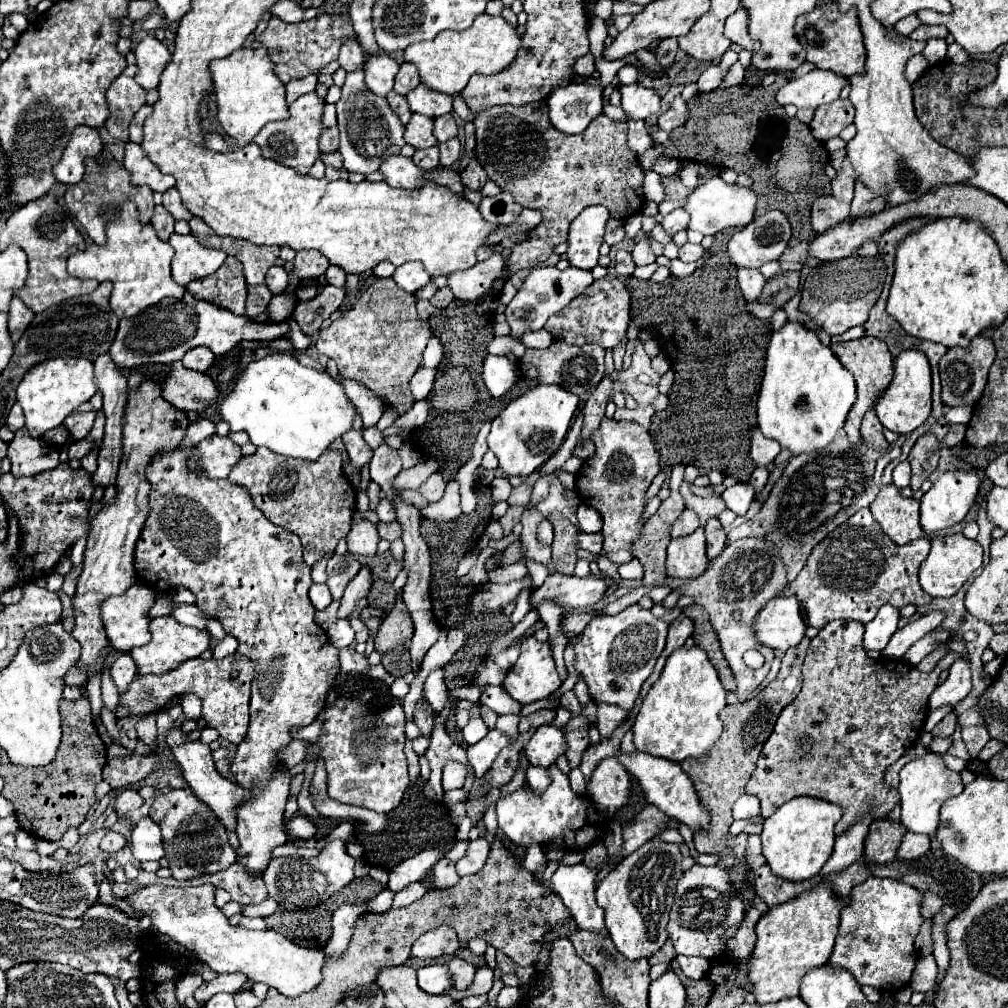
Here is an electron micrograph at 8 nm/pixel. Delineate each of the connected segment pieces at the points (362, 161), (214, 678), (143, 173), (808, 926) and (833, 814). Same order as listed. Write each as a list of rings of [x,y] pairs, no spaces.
[[[364,68],[346,74],[346,82],[342,86],[342,96],[336,102],[338,108],[338,128],[340,128],[340,148],[344,168],[348,172],[370,174],[380,168],[380,164],[394,154],[400,154],[400,148],[406,144],[402,138],[404,126],[388,108],[382,96],[372,94],[364,86]]]
[[[234,652],[222,660],[186,660],[180,668],[164,672],[164,676],[136,676],[126,692],[120,694],[120,706],[126,706],[130,716],[144,716],[148,712],[162,710],[170,700],[178,700],[184,694],[196,694],[202,700],[202,718],[208,728],[220,732],[220,738],[240,744],[248,730],[248,702],[250,702],[250,682],[256,674],[256,662],[248,660],[244,654]]]
[[[128,142],[126,144],[126,154],[124,154],[124,168],[132,174],[132,184],[134,186],[150,186],[156,192],[166,192],[168,188],[174,186],[174,178],[162,174],[152,160],[142,152],[140,144]]]
[[[820,884],[814,886],[808,892],[802,892],[798,898],[770,908],[768,914],[756,924],[756,946],[752,952],[752,958],[748,962],[748,980],[752,984],[752,994],[758,1004],[768,1004],[768,1002],[780,1002],[784,998],[794,998],[798,996],[798,984],[802,976],[814,968],[824,964],[834,948],[834,938],[838,932],[838,920],[840,920],[840,910],[846,906],[846,900],[838,898],[832,894],[832,886]]]
[[[792,798],[764,820],[762,854],[772,874],[784,880],[808,880],[820,872],[834,848],[834,826],[842,818],[842,808],[820,798]]]

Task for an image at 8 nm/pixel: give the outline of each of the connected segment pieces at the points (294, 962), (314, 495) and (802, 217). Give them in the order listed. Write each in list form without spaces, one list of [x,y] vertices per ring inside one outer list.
[[[202,884],[198,888],[174,888],[174,886],[144,886],[124,900],[142,916],[150,916],[152,928],[188,952],[196,954],[218,974],[242,972],[252,982],[264,982],[274,986],[284,996],[298,996],[320,984],[320,968],[324,964],[324,952],[314,948],[302,948],[280,936],[274,930],[248,930],[244,926],[232,926],[230,920],[214,904],[216,888]]]
[[[258,448],[252,456],[242,456],[228,474],[232,482],[246,488],[252,502],[264,516],[302,540],[304,562],[312,566],[320,556],[334,550],[338,540],[350,530],[350,518],[356,506],[356,490],[342,472],[342,452],[328,450],[318,460],[284,458],[268,448]]]
[[[780,74],[774,84],[770,86],[732,86],[732,88],[716,88],[708,94],[696,94],[692,100],[688,100],[688,110],[690,116],[684,126],[676,128],[670,138],[664,142],[664,156],[668,158],[680,158],[680,160],[692,160],[692,162],[708,162],[716,168],[732,168],[738,174],[746,174],[754,180],[754,192],[758,196],[758,206],[756,206],[756,216],[764,214],[766,210],[780,208],[790,224],[792,224],[792,240],[790,246],[796,246],[800,242],[812,242],[818,234],[810,226],[810,210],[812,204],[820,198],[830,194],[830,180],[824,174],[824,168],[828,164],[828,150],[822,148],[824,144],[816,142],[812,138],[810,144],[810,128],[802,124],[798,118],[788,118],[780,116],[786,114],[780,104],[776,104],[776,88],[786,84],[786,76]]]

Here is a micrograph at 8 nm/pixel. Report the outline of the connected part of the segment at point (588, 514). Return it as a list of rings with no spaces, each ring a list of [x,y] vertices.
[[[580,504],[576,514],[578,514],[578,524],[580,524],[582,532],[600,532],[602,530],[602,518],[594,508]]]

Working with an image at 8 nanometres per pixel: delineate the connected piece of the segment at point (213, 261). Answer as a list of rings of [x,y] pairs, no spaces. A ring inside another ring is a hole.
[[[172,234],[170,246],[176,252],[172,260],[172,278],[180,286],[186,286],[192,280],[210,276],[226,260],[226,252],[204,248],[192,234],[188,236]]]

